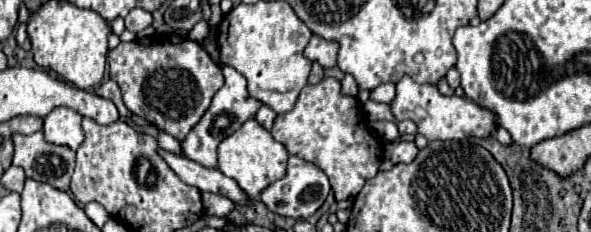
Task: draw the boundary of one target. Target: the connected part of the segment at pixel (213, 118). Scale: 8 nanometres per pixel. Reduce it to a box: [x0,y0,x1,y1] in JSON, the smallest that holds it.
[182,42,262,168]

